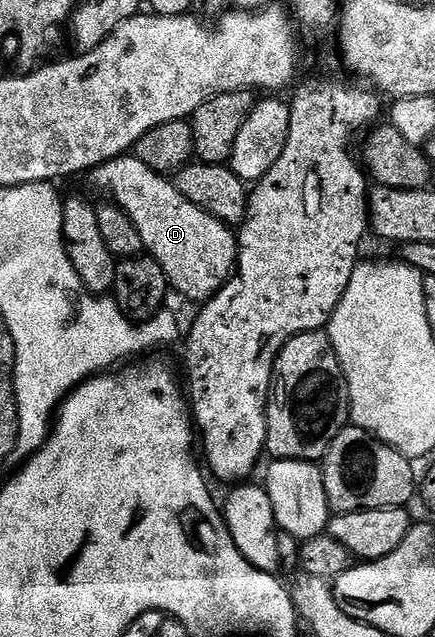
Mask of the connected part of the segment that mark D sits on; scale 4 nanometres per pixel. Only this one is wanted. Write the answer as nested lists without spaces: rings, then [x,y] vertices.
[[[131,153],[121,155],[118,159],[111,159],[96,167],[90,172],[89,179],[95,182],[97,190],[115,198],[112,199],[114,206],[120,207],[137,225],[146,254],[157,260],[161,269],[165,269],[168,284],[174,290],[176,287],[185,298],[192,299],[195,305],[202,305],[212,299],[235,274],[239,262],[236,232],[217,217],[205,213],[205,209],[193,205],[193,201],[185,198],[168,176],[158,175],[156,171],[149,169],[149,165],[145,165],[145,161],[135,158]]]

